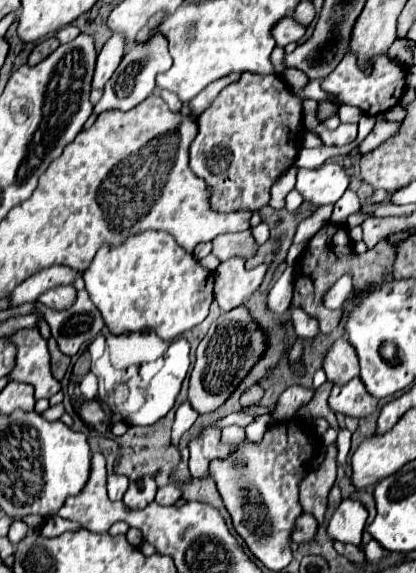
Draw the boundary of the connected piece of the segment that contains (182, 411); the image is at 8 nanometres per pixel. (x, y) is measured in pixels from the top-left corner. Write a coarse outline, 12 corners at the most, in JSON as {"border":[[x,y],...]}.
{"border":[[188,402],[176,410],[171,439],[178,446],[180,436],[194,424],[198,412]]}

